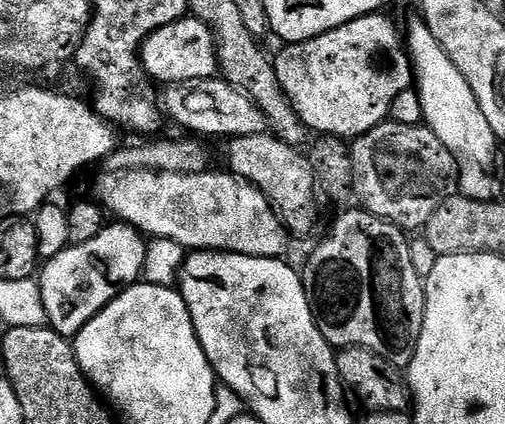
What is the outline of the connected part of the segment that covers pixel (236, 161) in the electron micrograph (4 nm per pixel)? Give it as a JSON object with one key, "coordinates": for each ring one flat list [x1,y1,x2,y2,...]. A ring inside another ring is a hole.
{"coordinates":[[268,132,235,137,228,142,228,172,253,184,271,203,286,230,294,238,309,237,317,225,319,186,308,156,300,148,283,143]]}

